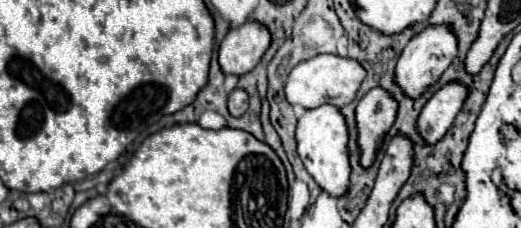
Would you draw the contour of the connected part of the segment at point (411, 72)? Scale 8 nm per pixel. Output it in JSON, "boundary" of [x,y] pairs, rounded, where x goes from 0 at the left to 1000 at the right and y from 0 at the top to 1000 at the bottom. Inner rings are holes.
{"boundary":[[[850,110],[820,118],[816,136],[797,154],[781,189],[774,232],[766,241],[766,268],[758,294],[758,364],[770,382],[770,399],[781,425],[804,434],[820,399],[820,382],[827,382],[831,364],[843,355],[850,311],[873,259],[873,232],[877,232],[877,197],[873,197],[873,154],[866,145],[866,127],[850,127]]]}

